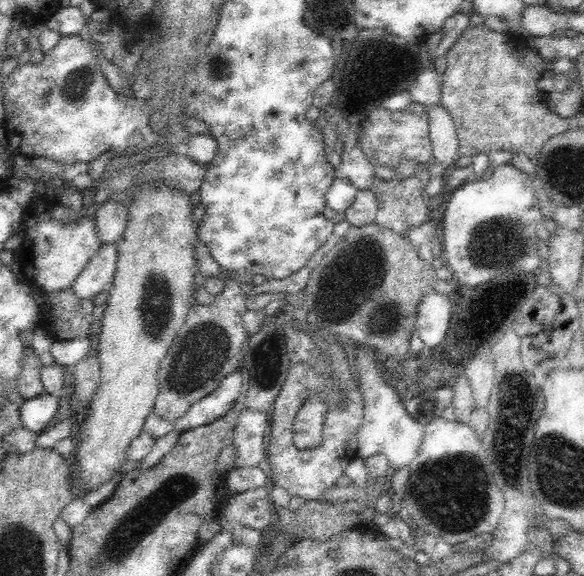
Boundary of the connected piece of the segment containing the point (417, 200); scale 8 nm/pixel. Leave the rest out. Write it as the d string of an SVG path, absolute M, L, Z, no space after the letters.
M425 163L413 176L405 179L393 177L390 180L382 180L377 178L372 187L373 193L376 193L379 200L375 222L391 231L406 234L413 227L429 221L429 207L425 203L427 197L424 189L432 177L431 168L432 163Z

